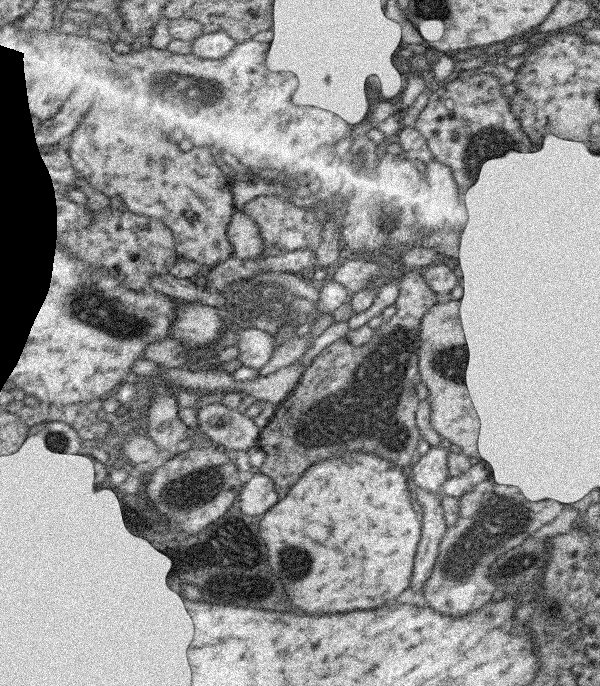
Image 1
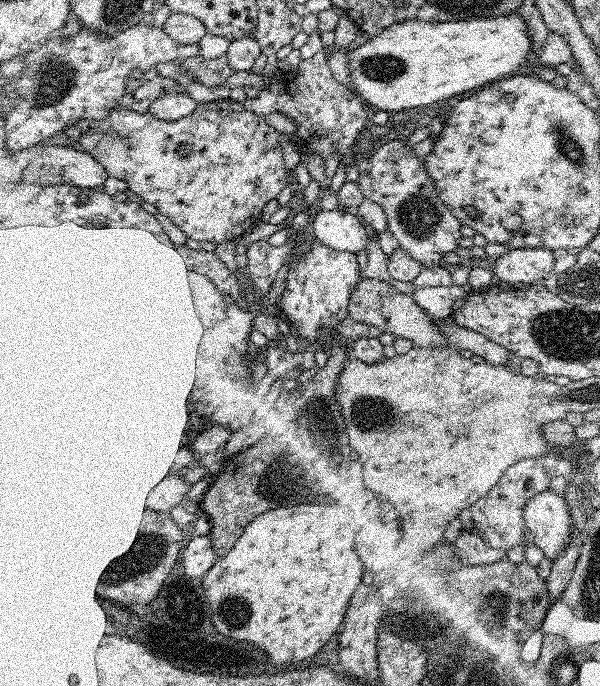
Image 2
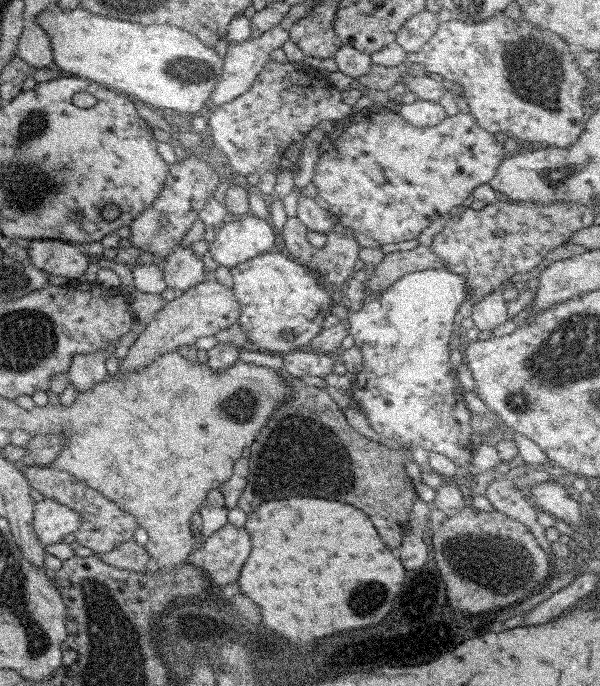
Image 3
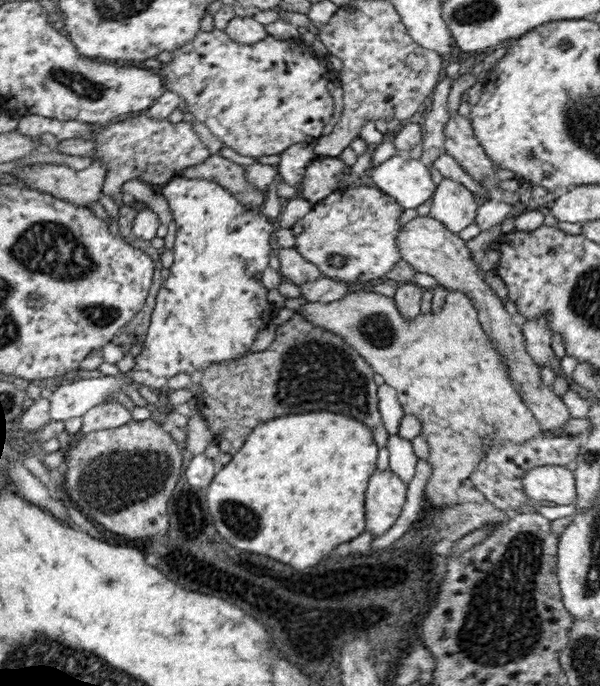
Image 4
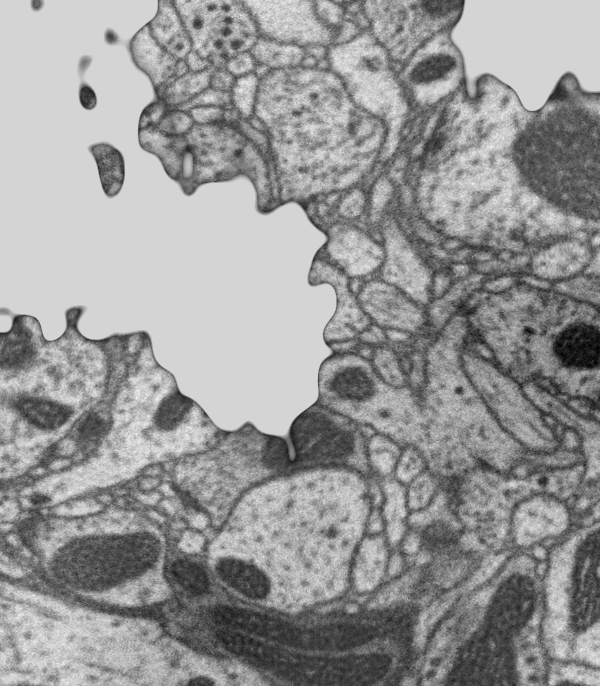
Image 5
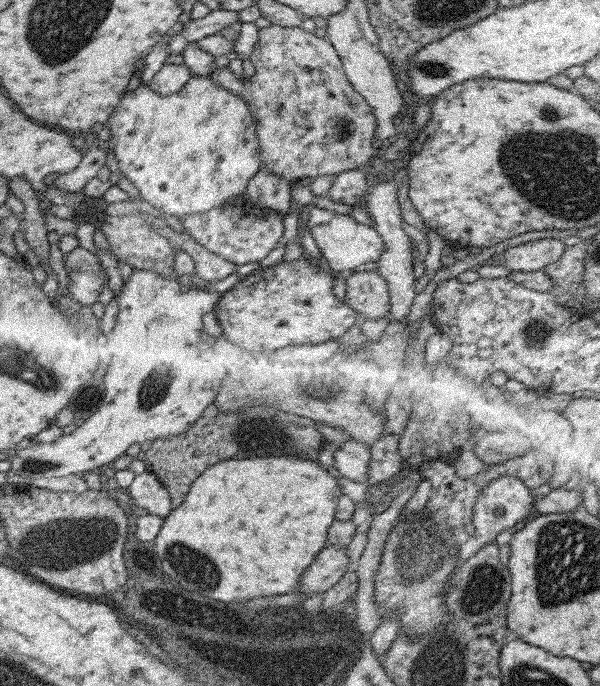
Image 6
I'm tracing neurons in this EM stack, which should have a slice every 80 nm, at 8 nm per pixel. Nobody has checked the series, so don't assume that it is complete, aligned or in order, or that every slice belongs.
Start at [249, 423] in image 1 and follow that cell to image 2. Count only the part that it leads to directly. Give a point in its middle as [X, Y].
[166, 493]

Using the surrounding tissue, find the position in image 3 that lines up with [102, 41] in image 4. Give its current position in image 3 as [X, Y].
[551, 127]

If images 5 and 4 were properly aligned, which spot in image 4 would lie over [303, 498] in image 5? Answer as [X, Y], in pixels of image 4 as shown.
[315, 435]

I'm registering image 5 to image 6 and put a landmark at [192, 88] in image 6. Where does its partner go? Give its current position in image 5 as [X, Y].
[198, 136]

